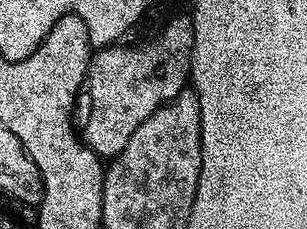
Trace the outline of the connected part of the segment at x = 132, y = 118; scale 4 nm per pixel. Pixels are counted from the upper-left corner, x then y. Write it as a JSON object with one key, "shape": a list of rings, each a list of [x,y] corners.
{"shape":[[[191,16],[172,17],[160,33],[157,41],[148,41],[136,49],[136,57],[128,57],[128,53],[121,47],[105,47],[95,54],[94,63],[88,66],[86,78],[86,94],[92,106],[88,109],[88,126],[82,129],[82,140],[101,159],[116,157],[130,143],[130,135],[158,111],[158,107],[167,101],[173,101],[179,93],[185,92],[190,81],[192,68],[192,48],[194,47],[194,27]]]}

